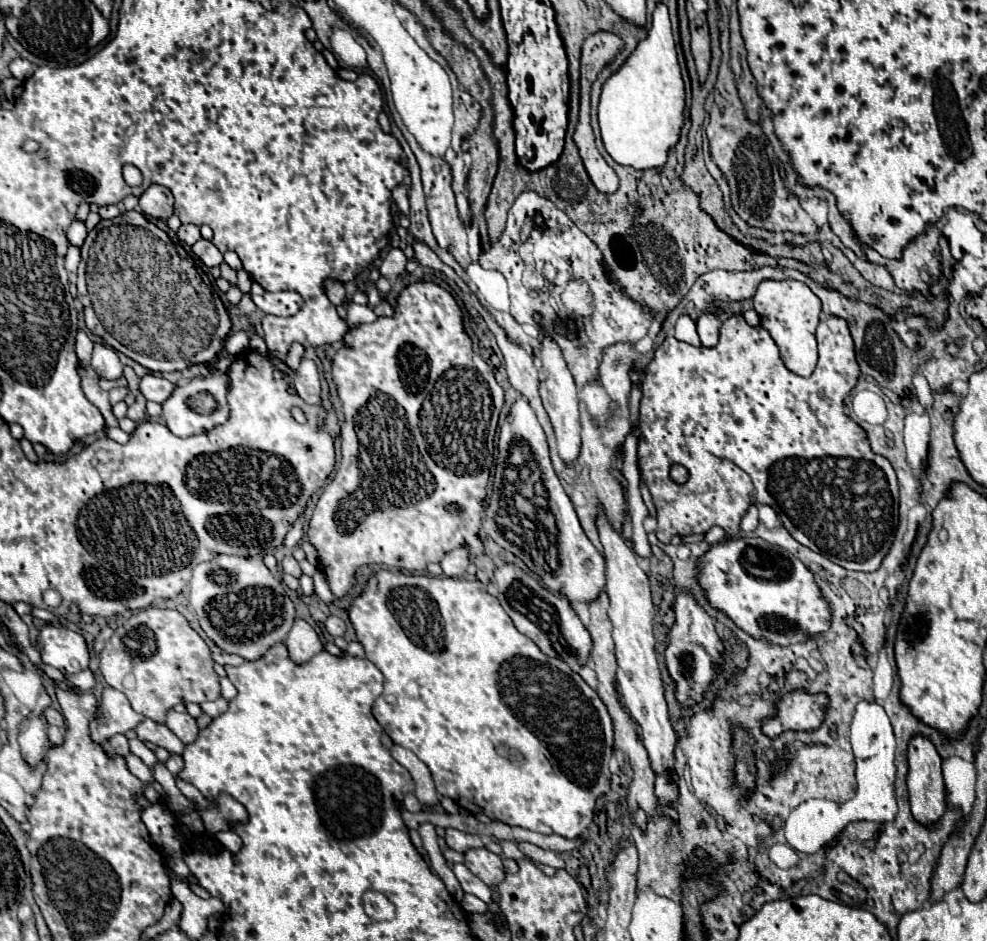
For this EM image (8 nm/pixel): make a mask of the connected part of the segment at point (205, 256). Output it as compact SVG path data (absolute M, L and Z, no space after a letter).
M199 239L195 245L193 245L193 253L207 265L207 267L215 267L223 261L223 255L221 251L207 239Z

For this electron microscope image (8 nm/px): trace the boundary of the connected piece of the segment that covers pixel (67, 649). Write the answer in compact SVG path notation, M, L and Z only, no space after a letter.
M45 625L37 639L39 653L45 665L63 673L79 673L89 665L87 643L81 633L63 625Z

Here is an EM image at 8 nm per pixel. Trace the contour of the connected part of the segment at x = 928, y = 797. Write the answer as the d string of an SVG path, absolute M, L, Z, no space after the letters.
M913 735L907 749L907 787L909 787L909 803L913 817L921 823L935 823L945 811L945 783L941 775L941 757L935 745L925 735Z

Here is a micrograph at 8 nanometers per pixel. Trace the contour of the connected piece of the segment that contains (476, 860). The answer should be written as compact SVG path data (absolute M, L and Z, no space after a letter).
M485 847L469 849L465 853L465 865L473 875L477 875L489 887L497 887L505 879L501 857L487 851Z

